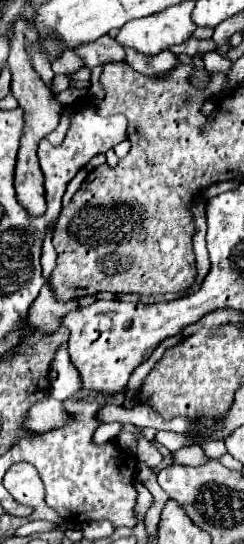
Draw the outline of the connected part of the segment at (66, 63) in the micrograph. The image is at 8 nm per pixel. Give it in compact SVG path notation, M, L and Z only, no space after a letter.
M63 44L64 49L62 56L56 58L56 62L52 62L52 70L54 74L70 74L82 68L82 59L72 50L68 50Z

